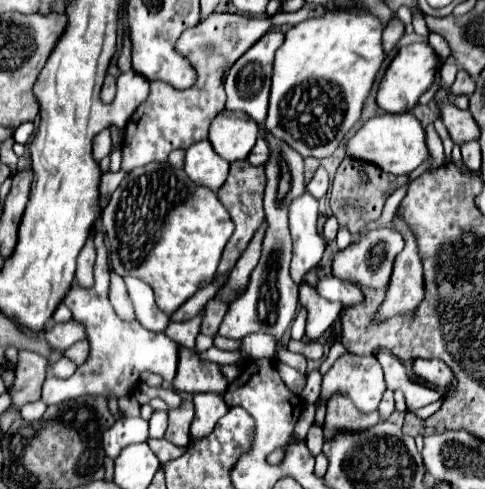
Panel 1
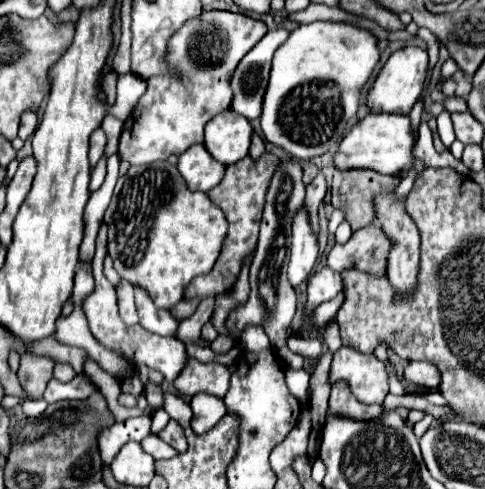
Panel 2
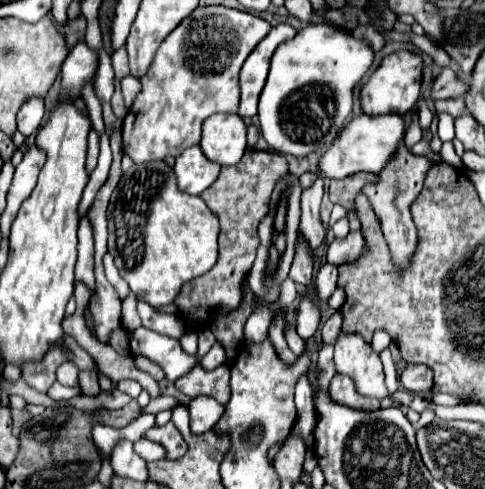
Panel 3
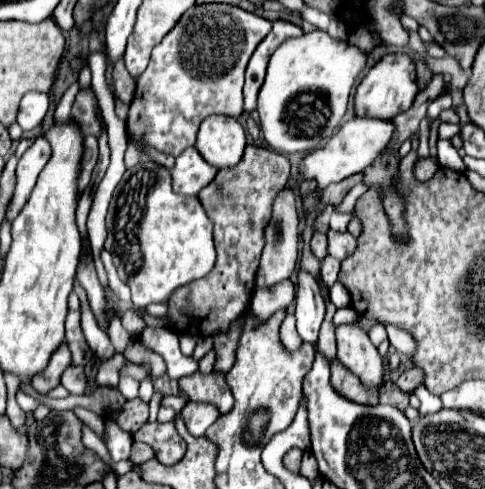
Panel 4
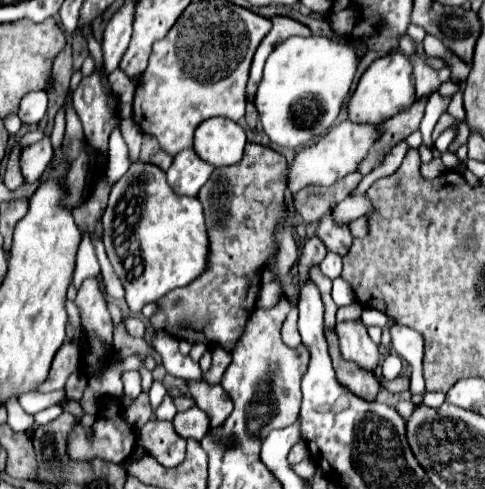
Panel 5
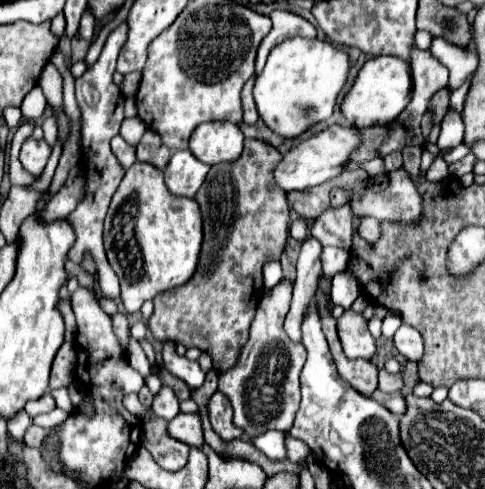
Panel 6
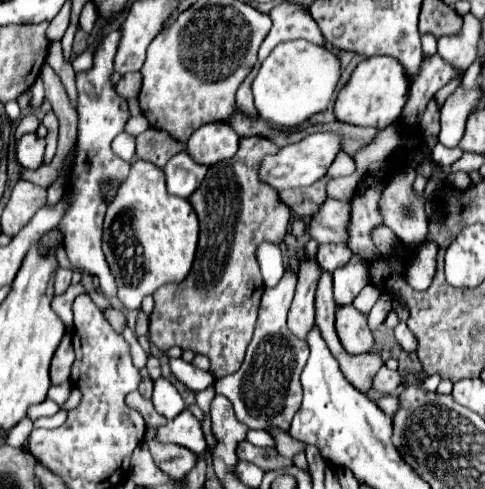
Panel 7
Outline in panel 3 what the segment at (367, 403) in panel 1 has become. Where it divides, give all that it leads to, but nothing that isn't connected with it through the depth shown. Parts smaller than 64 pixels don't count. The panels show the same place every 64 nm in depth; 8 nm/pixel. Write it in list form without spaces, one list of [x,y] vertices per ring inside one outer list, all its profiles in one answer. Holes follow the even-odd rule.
[[[340,332],[334,362],[340,374],[346,374],[356,382],[356,390],[360,394],[376,398],[384,398],[388,394],[380,356],[366,340],[362,340],[362,336],[348,336],[348,332]]]

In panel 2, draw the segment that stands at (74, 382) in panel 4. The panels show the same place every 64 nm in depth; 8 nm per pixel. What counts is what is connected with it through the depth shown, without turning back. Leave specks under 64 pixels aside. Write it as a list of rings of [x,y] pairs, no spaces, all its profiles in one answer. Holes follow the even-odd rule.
[[[62,362],[56,364],[56,368],[54,368],[54,378],[56,378],[56,380],[68,382],[68,380],[72,380],[72,376],[76,376],[76,372],[72,370],[70,364],[62,364]]]

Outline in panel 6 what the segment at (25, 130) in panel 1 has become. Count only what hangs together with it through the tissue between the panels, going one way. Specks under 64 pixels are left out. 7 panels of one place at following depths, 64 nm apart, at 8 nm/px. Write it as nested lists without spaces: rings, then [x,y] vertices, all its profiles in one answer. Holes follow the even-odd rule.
[[[40,86],[32,88],[32,92],[28,92],[28,96],[24,98],[20,108],[22,108],[24,120],[38,120],[46,108],[46,98],[42,94],[42,88]]]

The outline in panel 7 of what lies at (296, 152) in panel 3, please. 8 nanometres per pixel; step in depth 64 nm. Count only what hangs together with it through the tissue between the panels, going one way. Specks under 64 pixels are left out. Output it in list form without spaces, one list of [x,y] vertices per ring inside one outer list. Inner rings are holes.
[[[306,40],[278,44],[252,82],[256,112],[276,128],[294,130],[316,112],[324,112],[340,78],[340,58],[324,46]]]

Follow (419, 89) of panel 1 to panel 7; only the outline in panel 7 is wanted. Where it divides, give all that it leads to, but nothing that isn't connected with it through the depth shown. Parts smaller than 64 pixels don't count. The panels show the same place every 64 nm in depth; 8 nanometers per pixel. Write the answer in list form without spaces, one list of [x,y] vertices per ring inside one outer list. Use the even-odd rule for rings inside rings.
[[[366,58],[354,68],[350,80],[340,88],[334,102],[334,116],[340,122],[382,130],[400,118],[400,112],[408,100],[408,84],[410,82],[404,68],[396,64],[394,58]]]

